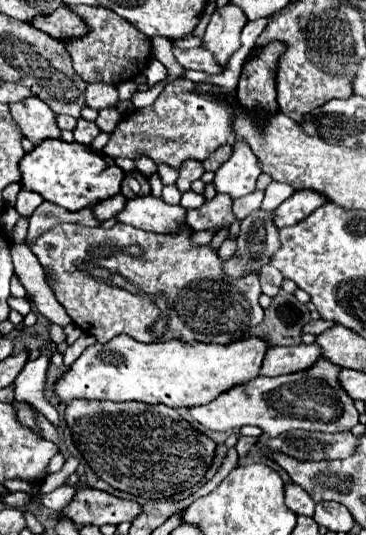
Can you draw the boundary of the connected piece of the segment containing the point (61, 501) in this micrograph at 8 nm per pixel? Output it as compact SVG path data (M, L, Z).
M60 486L48 494L38 494L38 496L32 496L32 500L36 500L38 504L50 508L50 510L56 510L60 512L62 508L68 506L68 502L72 500L74 496L74 488L72 486Z

